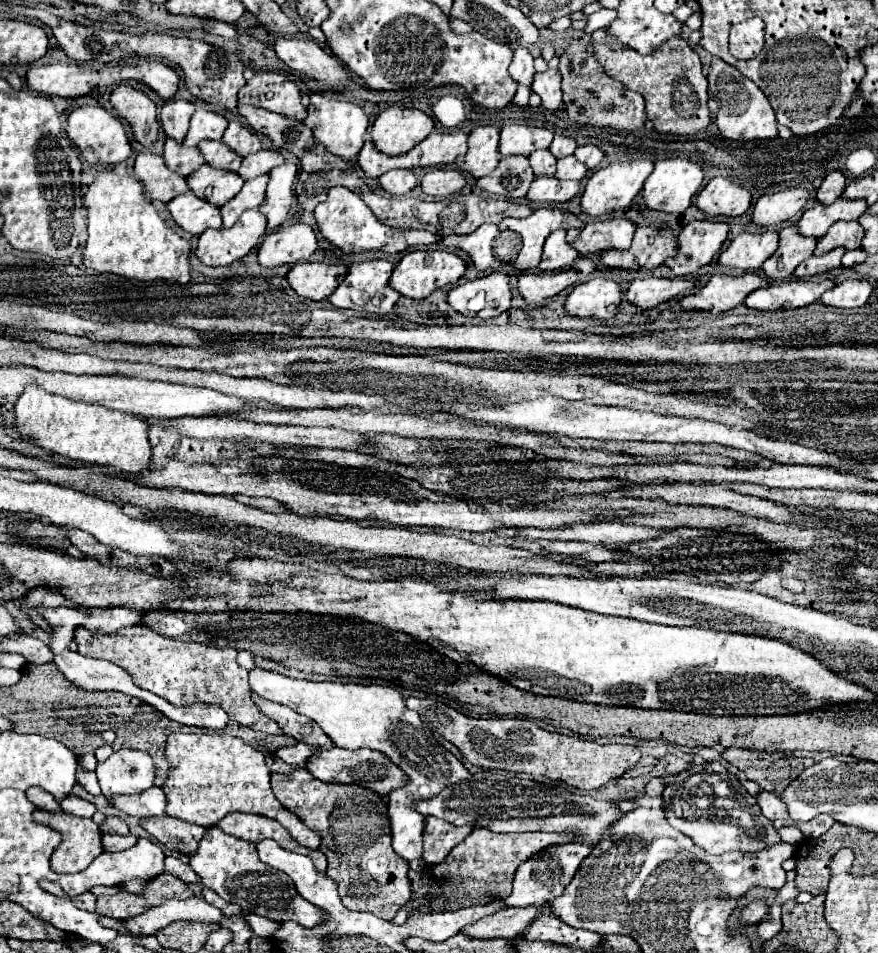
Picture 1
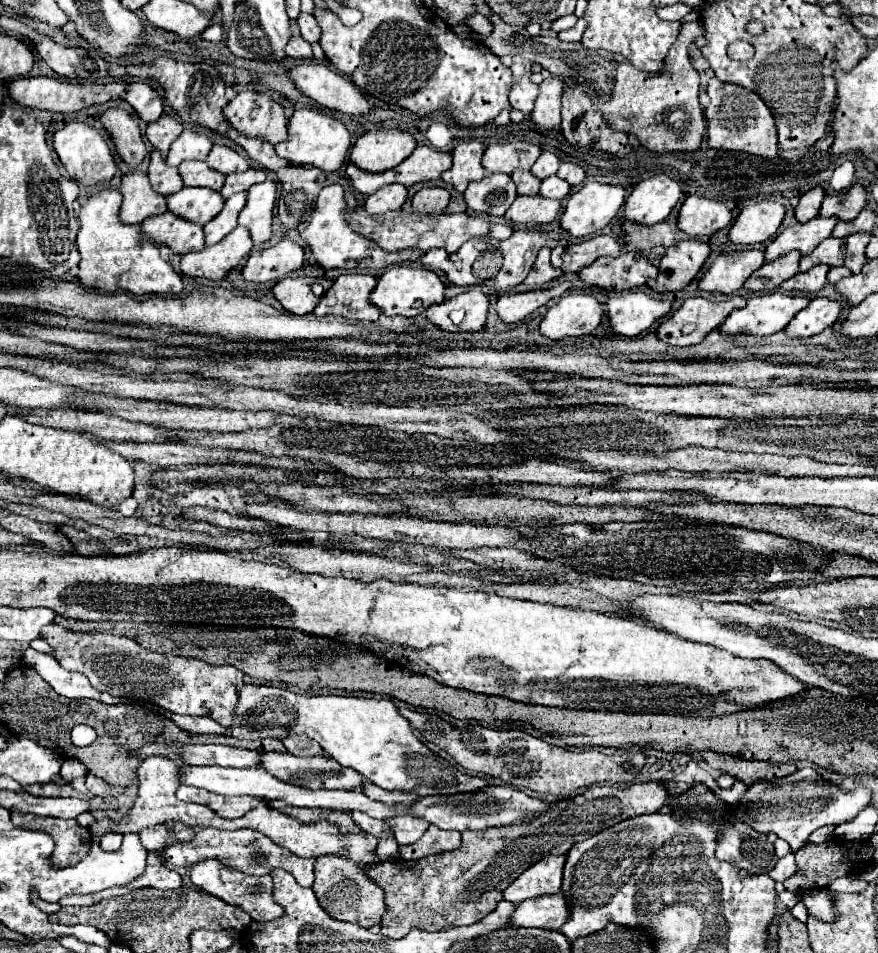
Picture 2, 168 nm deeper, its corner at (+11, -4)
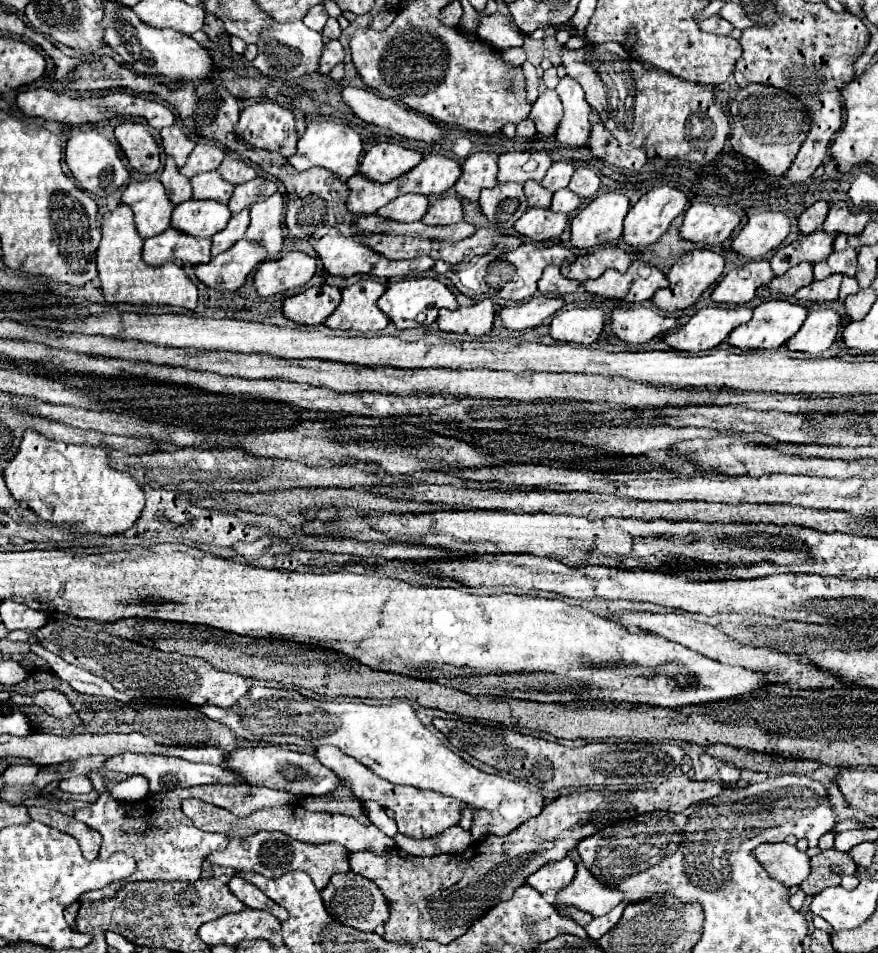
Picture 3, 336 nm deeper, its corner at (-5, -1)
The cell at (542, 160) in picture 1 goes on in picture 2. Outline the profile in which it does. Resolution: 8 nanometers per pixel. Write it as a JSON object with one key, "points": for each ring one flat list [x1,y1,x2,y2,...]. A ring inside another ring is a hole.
{"points":[[518,170,518,172,512,174,512,180,514,180,514,184,516,184,518,196,536,196,536,194,538,194,540,180,534,178,530,172]]}

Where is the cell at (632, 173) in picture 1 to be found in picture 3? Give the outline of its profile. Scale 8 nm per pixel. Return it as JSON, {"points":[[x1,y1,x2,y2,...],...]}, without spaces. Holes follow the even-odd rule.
{"points":[[620,191,600,193,572,221,572,245,594,247,614,243,622,235,622,223,630,209,630,201]]}

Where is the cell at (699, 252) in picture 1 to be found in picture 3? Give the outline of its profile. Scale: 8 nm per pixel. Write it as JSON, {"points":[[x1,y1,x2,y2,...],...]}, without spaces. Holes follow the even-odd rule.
{"points":[[694,249,684,253,668,271,672,295,656,297,654,305,664,311,690,307,700,293,712,285,724,271,724,257,712,249]]}

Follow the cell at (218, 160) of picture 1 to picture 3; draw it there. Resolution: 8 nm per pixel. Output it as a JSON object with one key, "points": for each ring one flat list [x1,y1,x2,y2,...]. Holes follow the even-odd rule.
{"points":[[216,169,194,175,192,189,194,189,194,199,216,199,220,203,228,203,234,191,234,187,228,181,224,181]]}

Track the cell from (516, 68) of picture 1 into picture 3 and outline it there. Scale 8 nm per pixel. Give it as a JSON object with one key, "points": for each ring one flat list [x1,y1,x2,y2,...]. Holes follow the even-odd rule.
{"points":[[544,89,536,103,532,105,530,119,536,123,538,133,542,135,554,135,556,125,560,121,562,113,562,101,554,89]]}

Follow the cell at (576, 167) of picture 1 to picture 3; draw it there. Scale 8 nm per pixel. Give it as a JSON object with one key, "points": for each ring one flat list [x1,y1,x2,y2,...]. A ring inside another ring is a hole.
{"points":[[558,189,556,193,554,193,554,199,552,199,552,211,562,211,562,213,568,213,568,215,572,215,578,207,582,205,582,199,576,195,576,193,572,193,570,189]]}

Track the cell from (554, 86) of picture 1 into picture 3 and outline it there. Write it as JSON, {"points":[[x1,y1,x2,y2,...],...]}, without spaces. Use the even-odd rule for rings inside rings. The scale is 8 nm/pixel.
{"points":[[564,75,556,87,562,103,564,115,556,129,556,139,564,147,582,147,588,143,590,133,590,105,584,99,584,91,580,83,568,75]]}

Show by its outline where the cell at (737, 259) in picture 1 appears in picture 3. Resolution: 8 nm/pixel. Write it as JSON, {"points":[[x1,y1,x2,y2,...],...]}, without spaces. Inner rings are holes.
{"points":[[758,259,746,265,734,267,712,291,716,303,748,303,760,285,766,285,774,277,770,261]]}

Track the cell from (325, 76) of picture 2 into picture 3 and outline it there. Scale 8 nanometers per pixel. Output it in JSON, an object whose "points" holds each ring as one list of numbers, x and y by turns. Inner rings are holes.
{"points":[[346,85,342,87,342,99,344,103,366,123,372,123,372,125,378,125,378,127,386,127,386,129,392,129,394,133,402,135,402,137,408,137,408,139,418,139,418,141,440,141,442,137,442,129,440,125,436,125,434,121,430,121,428,117,408,109,406,105,400,105,392,99,386,99,386,97,380,97,376,95,372,89,360,89,360,87,352,87,352,85]]}

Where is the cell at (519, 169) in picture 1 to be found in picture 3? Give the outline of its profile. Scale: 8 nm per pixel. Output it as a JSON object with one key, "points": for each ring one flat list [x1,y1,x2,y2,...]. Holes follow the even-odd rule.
{"points":[[498,183,492,189,482,189,478,203,488,221,500,231,514,227,528,209,524,187,520,183]]}

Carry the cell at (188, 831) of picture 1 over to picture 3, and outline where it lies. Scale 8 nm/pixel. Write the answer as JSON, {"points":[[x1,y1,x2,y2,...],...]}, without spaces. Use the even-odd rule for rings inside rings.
{"points":[[258,831,248,837,232,837,224,851,214,851,206,857,206,861,214,865,226,865,234,871,254,871,268,879,276,879,288,871,300,869,306,871,314,885,322,891,334,873,348,871,348,851,340,845,308,845,302,841,294,841,292,837,280,831]]}

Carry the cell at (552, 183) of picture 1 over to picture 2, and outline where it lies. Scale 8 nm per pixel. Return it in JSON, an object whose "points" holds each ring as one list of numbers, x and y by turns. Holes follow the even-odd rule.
{"points":[[518,196,506,212,506,220,526,230,534,230,556,218,560,210,558,200,548,200,542,196]]}

